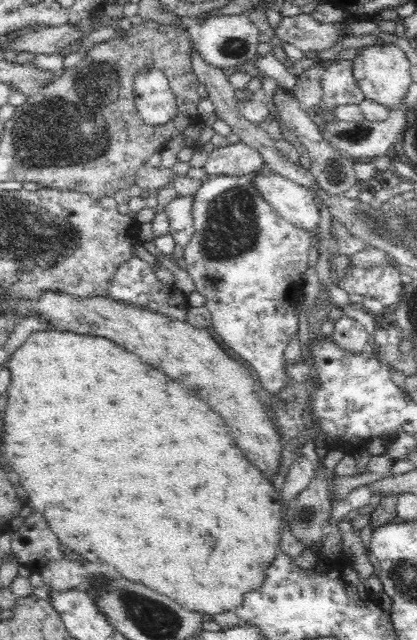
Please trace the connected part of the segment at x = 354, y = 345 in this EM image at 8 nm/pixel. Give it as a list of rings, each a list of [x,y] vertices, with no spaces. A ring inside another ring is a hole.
[[[341,317],[333,322],[333,333],[328,336],[341,349],[350,351],[355,354],[363,353],[369,349],[367,341],[369,341],[369,334],[357,321],[351,317]]]

